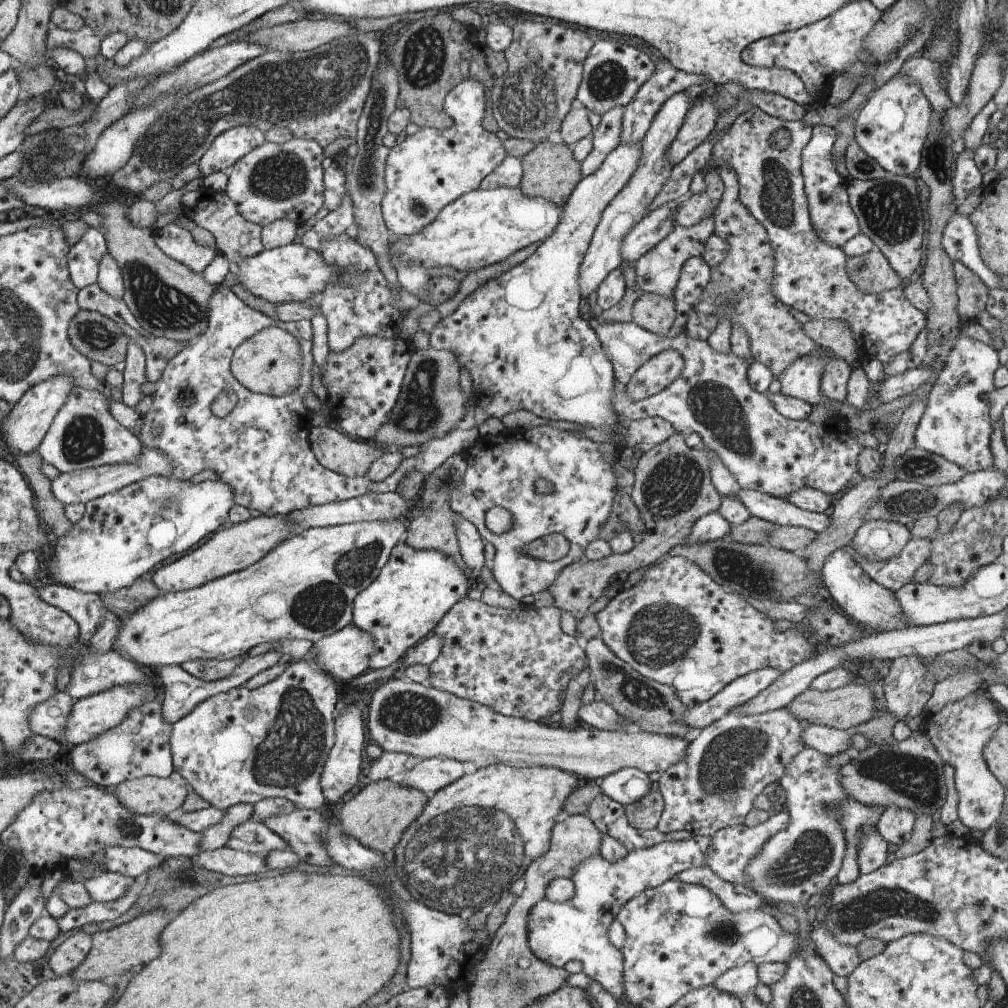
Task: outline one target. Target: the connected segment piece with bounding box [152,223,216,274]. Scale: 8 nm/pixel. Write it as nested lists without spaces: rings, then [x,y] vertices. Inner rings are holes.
[[[170,223],[152,233],[160,250],[198,274],[216,258],[216,249],[197,244],[184,226]]]

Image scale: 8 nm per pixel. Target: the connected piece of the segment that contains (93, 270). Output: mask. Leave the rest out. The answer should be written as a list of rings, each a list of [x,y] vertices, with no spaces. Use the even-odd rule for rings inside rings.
[[[93,227],[69,250],[69,272],[73,282],[81,290],[97,282],[99,264],[107,253],[105,236]]]

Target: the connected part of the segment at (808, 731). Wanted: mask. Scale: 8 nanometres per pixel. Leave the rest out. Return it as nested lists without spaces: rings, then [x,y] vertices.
[[[803,723],[802,742],[826,756],[845,752],[852,746],[852,731],[826,725]]]

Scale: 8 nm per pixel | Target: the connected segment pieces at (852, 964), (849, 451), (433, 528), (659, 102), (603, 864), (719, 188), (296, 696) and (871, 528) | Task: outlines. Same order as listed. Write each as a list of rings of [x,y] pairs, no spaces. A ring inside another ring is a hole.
[[[815,926],[811,929],[811,940],[816,944],[818,954],[826,961],[830,970],[838,976],[848,977],[860,964],[857,946],[840,944],[834,934]]]
[[[590,297],[589,304],[592,316],[596,324],[594,330],[601,339],[601,345],[605,347],[605,353],[613,361],[614,371],[614,410],[620,417],[632,420],[662,417],[674,426],[676,433],[682,433],[688,437],[696,432],[702,440],[702,446],[714,451],[722,460],[722,464],[737,477],[741,488],[768,494],[782,500],[788,500],[788,496],[800,488],[818,489],[829,495],[839,493],[849,485],[849,481],[859,472],[857,458],[864,448],[858,444],[856,432],[845,424],[845,421],[836,416],[823,422],[809,422],[808,419],[795,421],[783,417],[766,393],[759,393],[748,383],[746,370],[748,360],[738,358],[732,350],[730,354],[724,354],[714,350],[707,340],[690,338],[682,333],[678,336],[664,337],[650,332],[638,326],[633,320],[630,322],[604,322],[600,315],[597,298]],[[674,349],[682,354],[685,360],[682,374],[662,392],[646,397],[644,400],[632,402],[626,394],[626,386],[632,381],[633,374],[641,369],[650,358],[664,350]]]
[[[458,453],[447,458],[442,463],[442,466],[439,466],[436,470],[433,470],[425,476],[423,486],[418,494],[418,500],[425,505],[424,510],[420,516],[414,518],[407,524],[404,541],[408,546],[416,548],[416,550],[434,549],[444,552],[446,556],[454,558],[454,562],[465,571],[466,576],[473,579],[472,570],[464,564],[464,560],[462,560],[462,556],[460,556],[461,547],[457,541],[457,527],[456,524],[454,524],[457,514],[451,510],[449,504],[450,492],[456,490],[456,488],[462,484],[468,466],[469,463],[464,455]]]
[[[660,60],[656,64],[656,70],[654,74],[650,76],[650,80],[645,82],[638,92],[634,95],[634,98],[625,106],[624,116],[622,116],[622,132],[620,134],[620,144],[641,144],[645,134],[652,128],[652,122],[654,117],[660,112],[662,105],[673,97],[674,94],[686,91],[689,86],[694,84],[704,84],[708,82],[710,78],[706,78],[704,75],[698,76],[697,74],[687,73],[679,71],[672,66],[670,61]]]
[[[691,835],[688,840],[682,842],[666,841],[644,848],[644,850],[628,851],[628,856],[624,856],[618,862],[608,862],[600,854],[586,858],[578,870],[575,872],[574,882],[576,894],[568,902],[552,902],[547,897],[532,910],[532,920],[529,921],[530,950],[534,954],[552,967],[562,968],[570,961],[577,961],[584,973],[592,981],[598,982],[608,994],[611,994],[617,1001],[623,997],[624,984],[624,955],[618,947],[610,944],[608,940],[608,926],[617,923],[616,918],[621,909],[637,894],[649,888],[654,888],[664,884],[664,882],[674,879],[683,870],[691,866],[705,864],[705,851],[710,848],[711,837]]]
[[[706,170],[703,178],[706,178],[706,182],[712,180],[712,184],[708,184],[708,188],[700,194],[691,193],[686,200],[681,199],[680,206],[674,212],[676,225],[688,228],[700,220],[715,217],[716,208],[722,200],[724,183],[716,170]]]
[[[310,652],[300,660],[290,662],[286,670],[276,680],[252,690],[242,685],[230,688],[225,693],[214,694],[208,700],[200,702],[190,714],[173,724],[172,732],[170,732],[170,748],[174,770],[179,772],[182,778],[185,778],[188,786],[196,791],[198,796],[202,796],[206,802],[210,802],[216,810],[226,811],[230,806],[244,803],[255,805],[266,797],[286,798],[296,806],[296,809],[320,810],[324,806],[326,798],[324,798],[325,794],[321,788],[321,778],[325,770],[326,761],[329,760],[329,754],[334,748],[334,710],[336,710],[336,704],[338,704],[338,690],[336,690],[336,682],[332,680],[334,676],[330,676],[328,672],[322,670],[308,654]]]
[[[868,520],[861,523],[851,542],[852,548],[868,562],[878,562],[898,556],[911,537],[904,524],[892,520]]]

